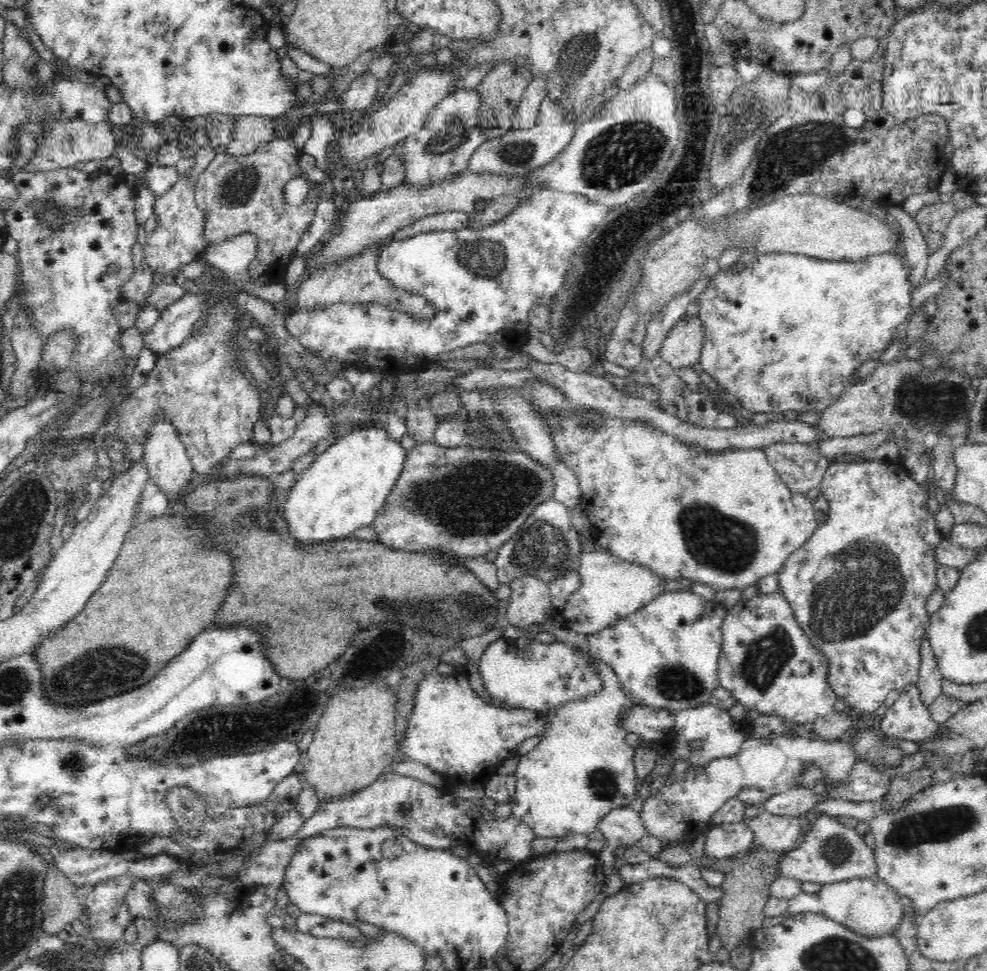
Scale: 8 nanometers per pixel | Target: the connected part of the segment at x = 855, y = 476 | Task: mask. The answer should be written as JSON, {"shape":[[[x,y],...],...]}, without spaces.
{"shape":[[[858,460],[854,462],[840,463],[834,461],[824,474],[824,481],[819,485],[820,492],[824,492],[829,503],[828,518],[825,518],[816,530],[807,538],[807,541],[798,547],[798,550],[788,558],[778,576],[779,590],[790,601],[802,629],[806,631],[808,639],[824,651],[830,657],[830,685],[836,691],[837,697],[843,700],[851,714],[863,716],[872,714],[876,709],[883,706],[890,690],[902,690],[910,683],[917,684],[917,674],[921,663],[921,648],[924,634],[927,634],[930,626],[931,614],[926,609],[926,602],[932,596],[932,592],[938,587],[938,568],[941,563],[937,560],[937,546],[945,537],[936,526],[936,513],[932,514],[928,508],[928,500],[932,494],[928,492],[927,484],[917,482],[910,477],[908,470],[901,466],[901,461],[881,460]]]}

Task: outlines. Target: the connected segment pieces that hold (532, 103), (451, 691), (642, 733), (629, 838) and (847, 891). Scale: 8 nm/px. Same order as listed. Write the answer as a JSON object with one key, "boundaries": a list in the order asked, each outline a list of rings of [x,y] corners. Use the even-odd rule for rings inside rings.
{"boundaries":[[[[536,76],[528,84],[517,108],[516,127],[531,127],[536,124],[542,101],[549,96],[549,78]]],[[[440,662],[440,668],[428,674],[416,692],[416,707],[410,717],[408,726],[399,742],[400,751],[407,754],[412,760],[428,766],[430,770],[445,778],[447,787],[458,784],[477,786],[483,784],[492,775],[502,762],[517,752],[518,746],[543,731],[545,717],[542,714],[526,709],[506,709],[488,704],[472,689],[469,683],[466,665],[451,665]]],[[[634,706],[624,714],[622,725],[643,740],[661,739],[676,726],[677,711],[650,706]]],[[[631,806],[613,808],[598,821],[597,829],[612,848],[631,847],[640,839],[648,838],[641,814]]],[[[880,877],[852,878],[844,882],[825,884],[820,892],[810,894],[802,891],[789,900],[787,910],[790,915],[822,914],[826,919],[839,922],[849,930],[867,937],[893,934],[894,928],[900,924],[906,908],[898,903],[898,894],[893,888],[886,886]]]]}

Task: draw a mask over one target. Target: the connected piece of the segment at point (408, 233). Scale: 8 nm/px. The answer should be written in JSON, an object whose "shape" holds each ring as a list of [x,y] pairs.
{"shape":[[[465,212],[434,214],[434,216],[428,216],[419,220],[419,222],[414,222],[414,224],[402,228],[402,230],[398,230],[393,234],[393,240],[408,238],[426,232],[461,230],[463,227],[467,227],[469,216]]]}

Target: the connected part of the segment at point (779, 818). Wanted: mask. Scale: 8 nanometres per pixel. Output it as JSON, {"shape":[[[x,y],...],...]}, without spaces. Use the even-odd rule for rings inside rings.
{"shape":[[[761,809],[747,825],[753,832],[754,846],[758,848],[790,852],[804,840],[799,817],[777,815]]]}

